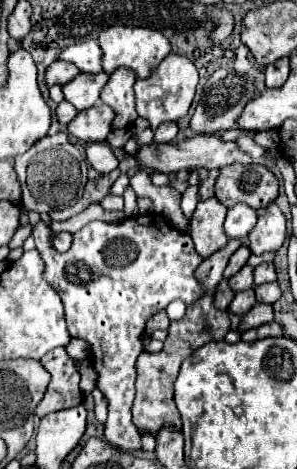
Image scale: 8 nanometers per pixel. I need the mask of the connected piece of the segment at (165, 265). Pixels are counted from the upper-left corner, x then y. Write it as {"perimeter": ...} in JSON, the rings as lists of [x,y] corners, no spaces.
{"perimeter":[[[29,213],[33,225],[33,239],[43,263],[45,271],[43,277],[55,291],[59,293],[65,305],[65,321],[67,331],[71,337],[83,339],[89,343],[93,351],[93,367],[97,371],[97,387],[103,391],[105,399],[109,401],[109,417],[105,421],[105,439],[121,449],[121,451],[141,451],[141,435],[131,419],[131,405],[135,399],[135,379],[137,379],[137,357],[144,350],[142,343],[143,327],[145,323],[161,309],[165,309],[171,301],[181,299],[187,307],[203,295],[203,285],[195,279],[195,269],[203,261],[201,255],[193,249],[193,241],[189,233],[181,233],[173,229],[161,215],[137,215],[127,217],[119,223],[105,223],[105,221],[91,221],[81,227],[75,235],[71,249],[67,253],[57,253],[49,247],[49,237],[52,230],[41,221],[39,213]]]}

